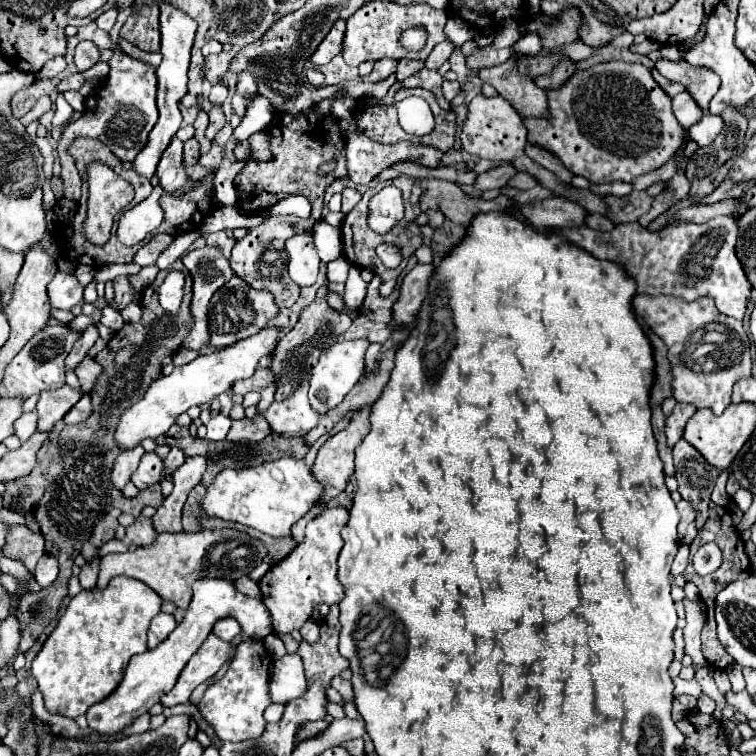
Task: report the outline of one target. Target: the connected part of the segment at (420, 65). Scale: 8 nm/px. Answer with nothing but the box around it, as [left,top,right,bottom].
[397,60,425,80]

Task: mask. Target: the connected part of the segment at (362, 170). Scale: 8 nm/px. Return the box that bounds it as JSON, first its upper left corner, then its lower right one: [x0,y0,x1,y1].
[345,128,443,184]

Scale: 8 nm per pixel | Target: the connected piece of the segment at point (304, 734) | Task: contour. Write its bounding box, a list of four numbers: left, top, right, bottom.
[297,720,327,744]

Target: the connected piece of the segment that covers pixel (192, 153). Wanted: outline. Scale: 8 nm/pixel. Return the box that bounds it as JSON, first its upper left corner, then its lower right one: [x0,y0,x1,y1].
[183,138,201,166]

